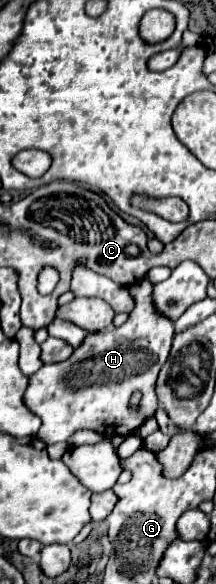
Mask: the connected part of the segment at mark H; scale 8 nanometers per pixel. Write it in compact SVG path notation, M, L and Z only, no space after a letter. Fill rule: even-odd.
M146 278L130 286L130 296L134 300L134 310L122 326L88 334L82 344L74 348L68 360L44 364L30 376L30 384L24 392L24 404L42 420L38 438L44 444L68 442L76 430L84 428L102 436L128 436L134 434L148 418L154 418L158 410L154 384L170 354L174 322L156 310L152 284ZM136 390L142 392L140 410L130 412L128 400Z

